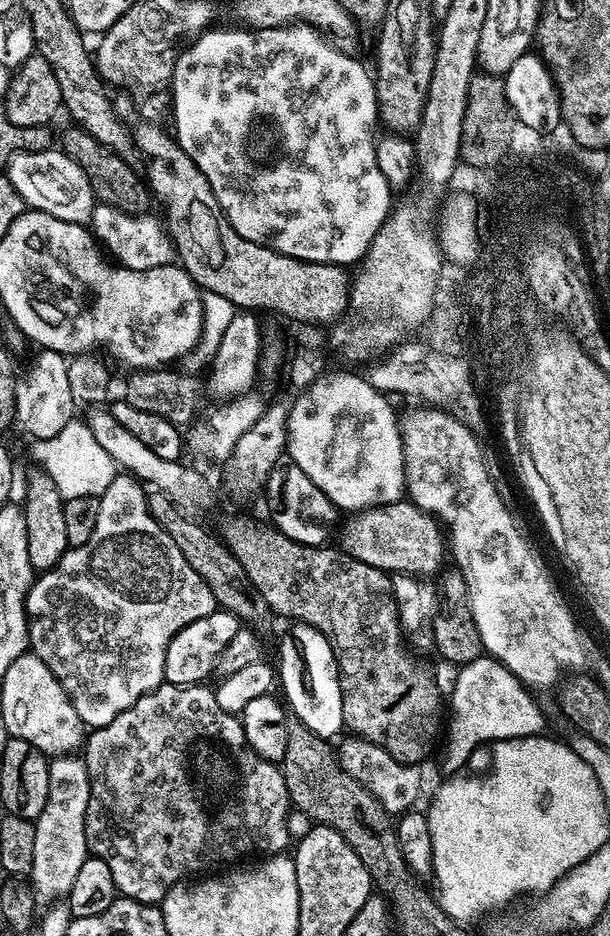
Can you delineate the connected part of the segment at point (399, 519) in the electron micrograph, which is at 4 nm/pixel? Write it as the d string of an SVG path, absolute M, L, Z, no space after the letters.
M403 499L397 504L366 508L349 516L352 517L345 522L338 541L340 551L347 556L358 558L358 562L366 562L366 566L380 568L389 574L408 573L409 576L432 578L441 571L440 563L444 556L446 560L445 533L441 525L418 505Z

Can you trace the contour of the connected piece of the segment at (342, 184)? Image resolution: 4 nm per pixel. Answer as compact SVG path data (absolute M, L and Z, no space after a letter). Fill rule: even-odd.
M302 24L251 30L245 30L240 26L235 27L220 28L217 32L212 32L213 30L201 31L200 35L181 51L176 60L170 85L172 120L176 123L176 132L174 131L176 143L191 158L194 166L198 166L198 170L202 170L202 174L206 174L206 182L210 182L210 186L214 190L214 198L218 198L230 226L234 226L234 230L238 230L238 234L242 234L242 238L272 248L276 252L281 252L283 256L289 256L295 260L318 262L319 264L339 264L341 266L359 265L363 261L364 255L368 253L369 246L374 242L374 234L378 234L378 230L388 219L390 209L393 207L393 205L391 206L392 197L394 197L392 188L389 187L378 166L378 158L376 157L377 137L372 137L372 131L378 128L376 86L373 73L369 69L367 72L359 64L359 59L356 56L348 56L344 52L339 52L316 29ZM264 126L274 126L272 146L274 146L274 150L278 150L278 154L280 154L280 142L284 142L284 138L286 138L288 150L290 148L294 150L294 146L304 146L304 142L306 142L306 146L312 146L312 160L314 160L312 166L316 166L316 172L322 170L322 178L312 178L312 192L304 194L306 184L300 184L302 188L300 188L298 194L282 194L282 186L276 186L276 194L274 194L274 180L268 178L268 168L260 168L262 158L266 156L266 142L262 140L262 136L264 136L262 132L266 132Z

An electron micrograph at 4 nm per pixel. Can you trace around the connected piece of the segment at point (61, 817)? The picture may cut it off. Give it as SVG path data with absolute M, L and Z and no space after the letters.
M71 755L53 759L48 773L50 790L46 806L34 822L34 866L30 873L32 891L40 906L55 905L67 897L70 886L74 886L74 878L78 878L78 870L82 870L82 862L90 855L86 842L86 806L92 801L92 791L83 759Z

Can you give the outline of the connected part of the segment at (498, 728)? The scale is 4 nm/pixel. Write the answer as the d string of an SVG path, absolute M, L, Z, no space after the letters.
M481 654L478 659L461 665L457 672L440 760L440 770L446 778L463 771L476 748L484 743L487 745L498 740L512 740L514 737L537 736L545 731L544 716L531 696L533 693L503 663Z

